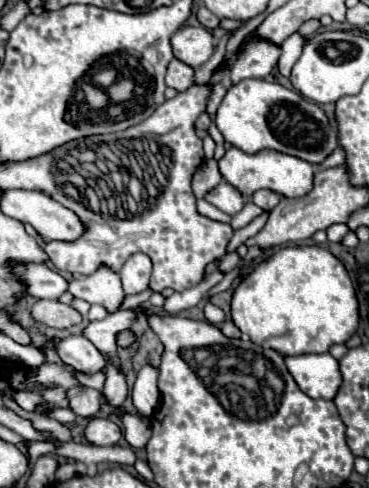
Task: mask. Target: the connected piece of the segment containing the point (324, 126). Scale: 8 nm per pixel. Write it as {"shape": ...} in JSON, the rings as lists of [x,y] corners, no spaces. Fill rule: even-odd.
{"shape":[[[248,78],[232,84],[216,110],[214,122],[224,140],[244,152],[260,152],[262,148],[270,148],[302,158],[310,164],[320,164],[338,146],[338,134],[328,124],[328,118],[320,106],[304,100],[304,96],[294,90],[266,80]]]}

